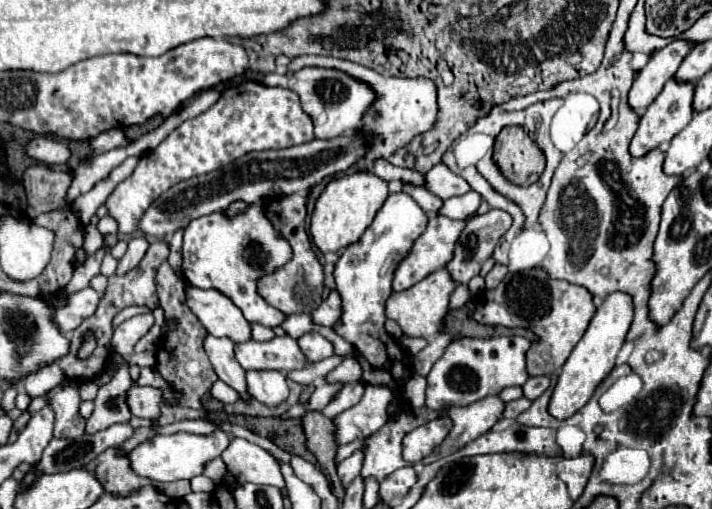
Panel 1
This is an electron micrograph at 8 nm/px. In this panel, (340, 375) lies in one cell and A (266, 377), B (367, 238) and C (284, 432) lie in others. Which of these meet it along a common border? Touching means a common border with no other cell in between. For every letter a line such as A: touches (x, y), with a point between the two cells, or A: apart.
A: apart
B: touches (359, 365)
C: apart

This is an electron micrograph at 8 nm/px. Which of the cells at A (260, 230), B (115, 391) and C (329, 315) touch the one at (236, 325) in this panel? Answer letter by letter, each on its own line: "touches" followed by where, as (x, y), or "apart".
A: touches (225, 295)
B: apart
C: apart

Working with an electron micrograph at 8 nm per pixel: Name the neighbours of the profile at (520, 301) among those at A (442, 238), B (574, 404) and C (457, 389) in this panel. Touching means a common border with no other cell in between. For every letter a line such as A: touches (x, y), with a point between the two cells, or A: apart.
A: apart
B: touches (578, 341)
C: touches (526, 359)

